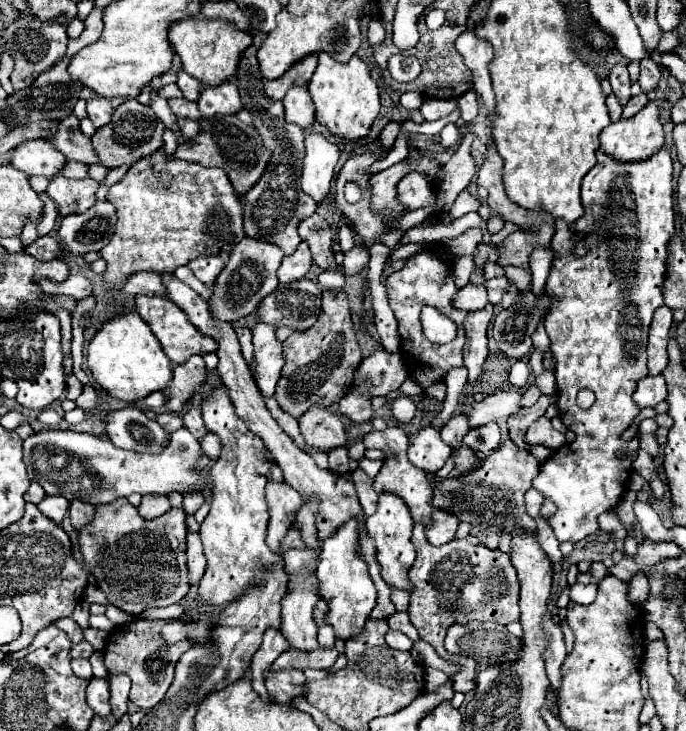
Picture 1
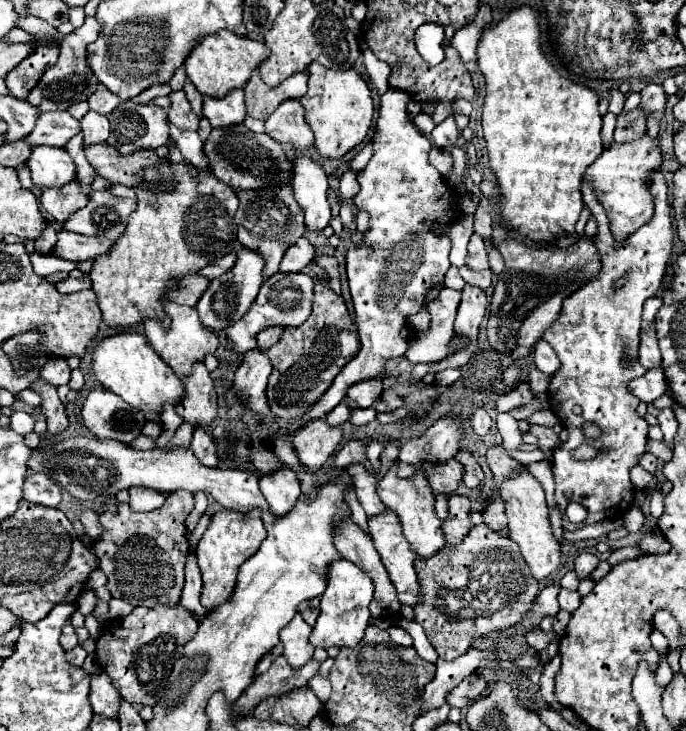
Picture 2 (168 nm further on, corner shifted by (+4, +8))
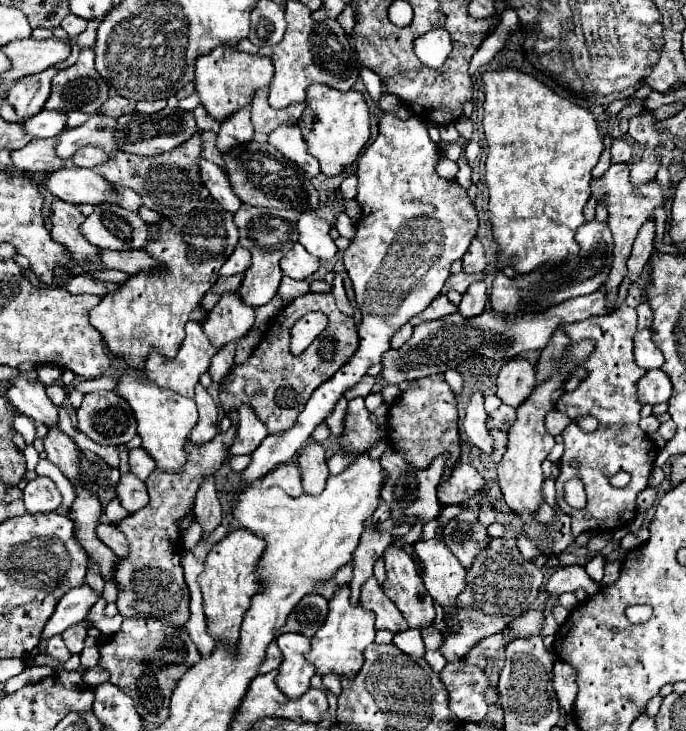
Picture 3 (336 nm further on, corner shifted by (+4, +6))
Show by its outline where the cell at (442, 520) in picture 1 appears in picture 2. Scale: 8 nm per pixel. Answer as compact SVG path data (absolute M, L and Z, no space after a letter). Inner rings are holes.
M450 495L446 501L448 501L448 517L442 521L442 533L446 537L446 543L458 545L462 537L472 529L468 517L470 501L464 495Z

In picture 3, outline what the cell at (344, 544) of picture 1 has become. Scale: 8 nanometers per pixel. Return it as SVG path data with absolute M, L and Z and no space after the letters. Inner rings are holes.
M338 587L334 599L330 601L330 613L326 617L326 623L318 629L318 633L312 639L312 649L306 653L306 659L316 667L318 675L336 673L340 677L352 679L362 669L362 655L364 649L374 641L376 629L374 629L374 615L366 611L364 607L354 607L350 603L350 589Z

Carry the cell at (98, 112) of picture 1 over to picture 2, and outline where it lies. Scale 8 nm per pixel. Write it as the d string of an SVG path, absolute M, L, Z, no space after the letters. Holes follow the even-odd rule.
M88 111L84 119L80 121L80 127L84 131L84 145L92 143L104 143L110 135L110 123L108 117L98 111Z

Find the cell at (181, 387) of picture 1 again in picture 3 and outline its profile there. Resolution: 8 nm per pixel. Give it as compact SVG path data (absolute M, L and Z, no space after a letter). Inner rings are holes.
M202 385L196 387L194 401L198 405L200 419L190 433L190 441L202 445L202 443L208 443L210 439L214 439L218 433L218 407L214 405L212 397L208 395L208 391Z

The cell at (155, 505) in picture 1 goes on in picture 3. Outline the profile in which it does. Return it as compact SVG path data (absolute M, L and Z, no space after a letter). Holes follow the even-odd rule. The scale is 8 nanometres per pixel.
M126 473L120 477L120 483L116 487L116 497L128 513L136 513L148 505L146 483L140 481L138 477L134 477L132 473Z

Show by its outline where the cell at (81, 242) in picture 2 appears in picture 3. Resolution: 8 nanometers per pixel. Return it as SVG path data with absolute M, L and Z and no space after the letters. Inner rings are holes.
M100 249L100 257L102 257L102 263L108 269L126 271L128 275L136 275L138 271L154 271L154 267L158 267L158 261L150 255L146 255L146 251L108 251L108 249Z

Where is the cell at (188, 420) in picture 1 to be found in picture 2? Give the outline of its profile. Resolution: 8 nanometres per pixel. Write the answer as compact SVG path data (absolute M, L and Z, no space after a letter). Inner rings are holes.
M196 427L196 429L194 429L190 447L194 449L194 455L200 459L202 465L208 465L208 467L216 467L216 465L218 465L216 443L214 443L214 439L206 433L206 429L202 429L202 427Z

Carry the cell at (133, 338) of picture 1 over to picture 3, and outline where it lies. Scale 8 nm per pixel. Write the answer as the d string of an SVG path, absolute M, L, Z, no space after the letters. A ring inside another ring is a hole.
M124 373L120 377L120 385L116 389L120 397L124 397L138 421L138 435L142 437L142 449L148 451L148 455L156 461L156 469L170 473L170 471L182 471L186 463L186 451L184 443L190 437L190 431L194 423L198 423L198 411L196 403L192 399L186 399L182 395L176 395L174 391L160 389L142 373Z

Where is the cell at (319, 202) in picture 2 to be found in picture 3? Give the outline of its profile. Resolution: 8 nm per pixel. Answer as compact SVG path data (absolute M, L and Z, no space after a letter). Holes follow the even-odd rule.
M308 211L300 215L298 233L300 233L300 243L316 259L330 261L336 257L338 247L334 245L334 239L328 235L330 223L324 217L320 217L318 211Z

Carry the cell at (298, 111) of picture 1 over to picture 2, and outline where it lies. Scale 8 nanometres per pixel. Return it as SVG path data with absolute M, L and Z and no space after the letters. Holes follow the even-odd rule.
M294 99L282 101L266 119L266 133L280 143L294 145L296 151L302 151L314 143L314 133L310 125L306 125L302 103Z

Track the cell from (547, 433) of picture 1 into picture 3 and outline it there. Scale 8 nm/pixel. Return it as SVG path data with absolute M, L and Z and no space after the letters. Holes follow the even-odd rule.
M552 409L548 415L546 415L546 429L550 435L560 435L568 425L572 423L570 417L566 417L564 413Z

